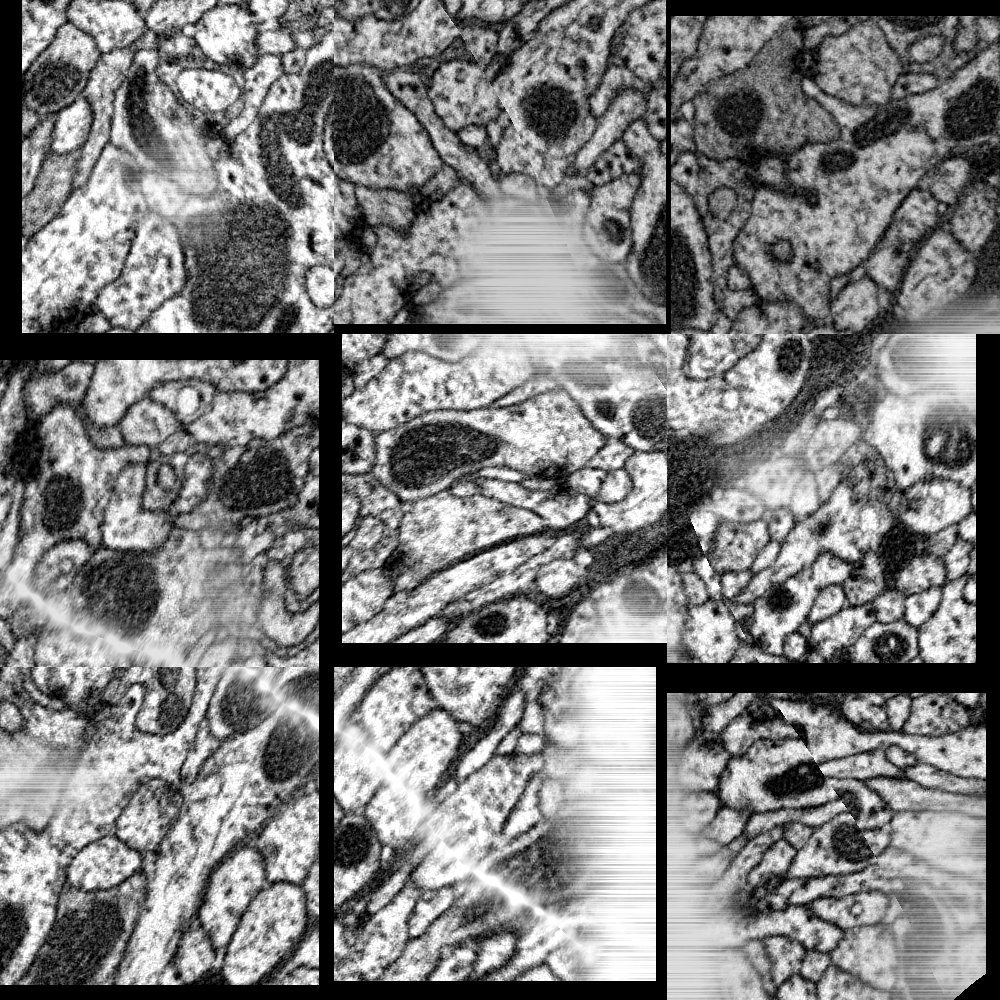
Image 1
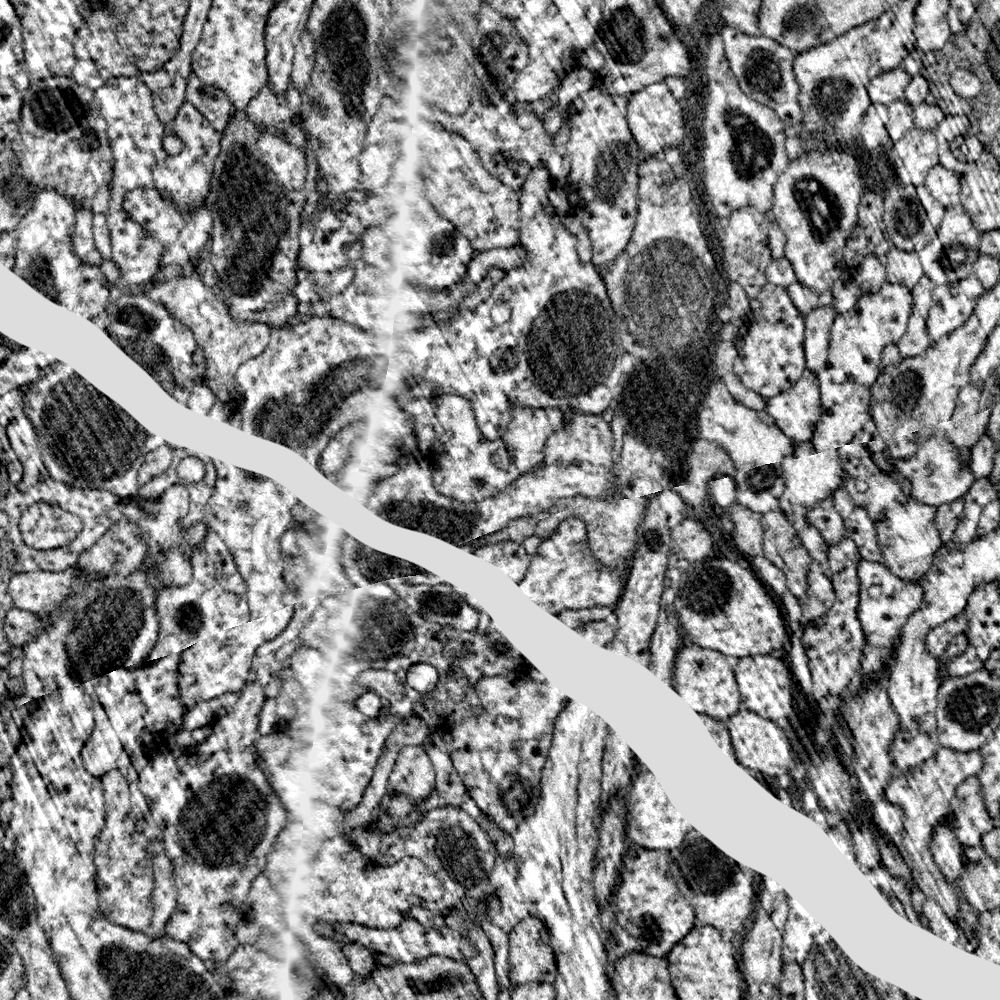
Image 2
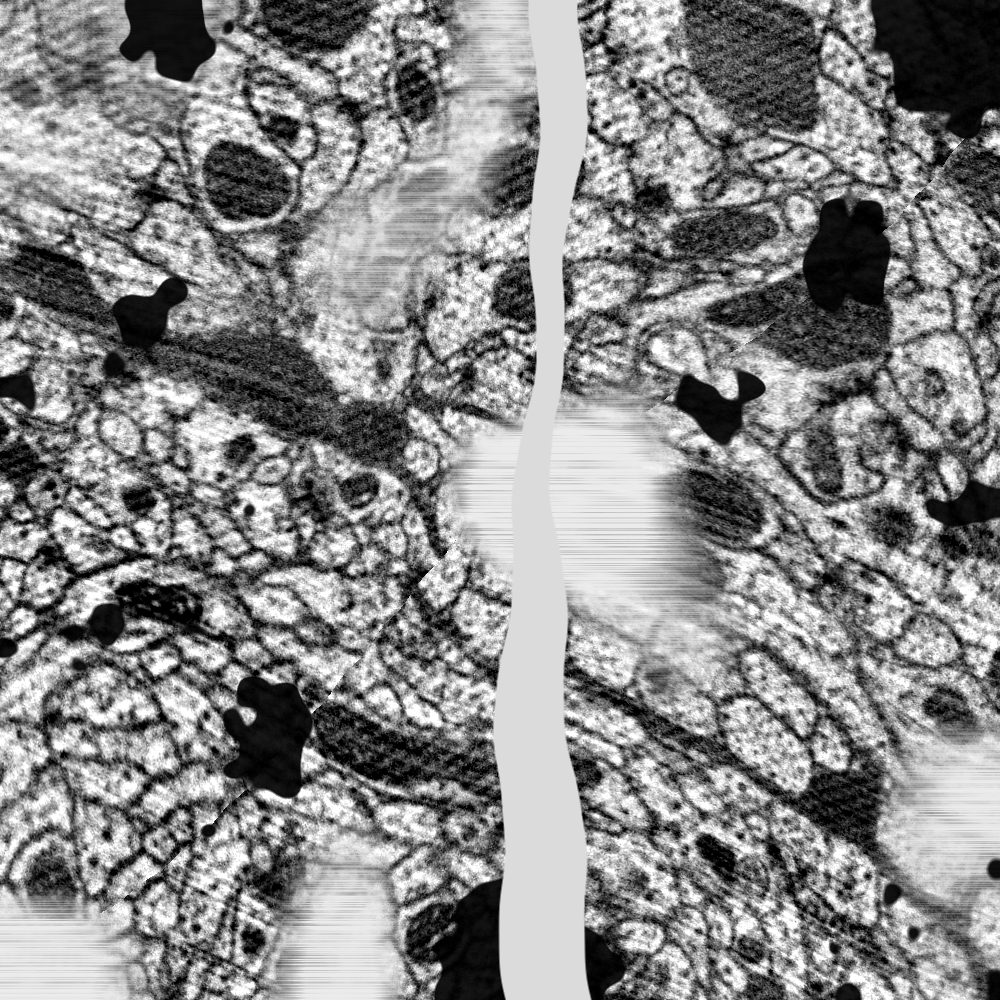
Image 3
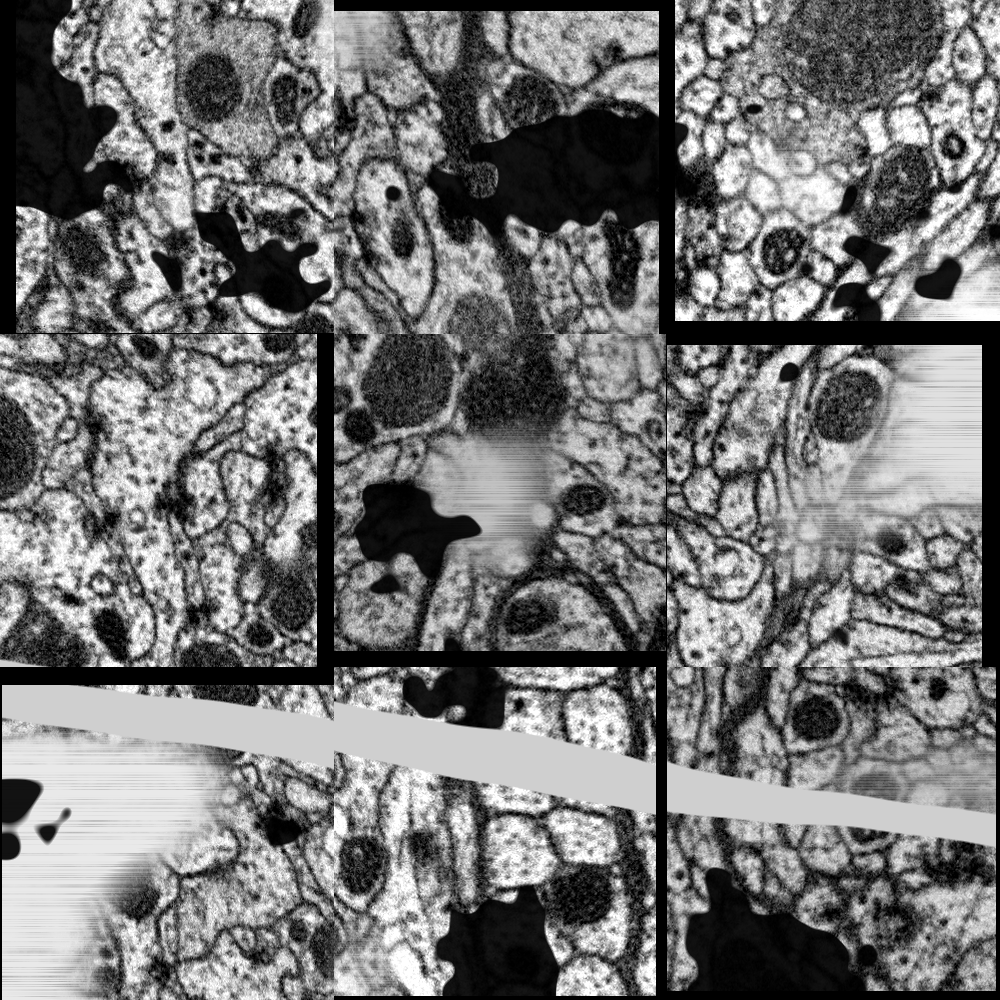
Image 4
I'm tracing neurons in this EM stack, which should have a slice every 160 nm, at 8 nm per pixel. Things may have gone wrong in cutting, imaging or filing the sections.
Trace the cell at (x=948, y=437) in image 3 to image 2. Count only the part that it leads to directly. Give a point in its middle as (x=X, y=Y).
(x=343, y=887)

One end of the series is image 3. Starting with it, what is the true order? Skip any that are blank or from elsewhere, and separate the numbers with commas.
3, 1, 4, 2

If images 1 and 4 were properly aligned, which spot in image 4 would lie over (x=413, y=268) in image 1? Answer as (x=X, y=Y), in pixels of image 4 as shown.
(x=135, y=481)

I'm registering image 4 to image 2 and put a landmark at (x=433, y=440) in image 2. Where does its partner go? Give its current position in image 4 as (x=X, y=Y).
(x=276, y=487)

